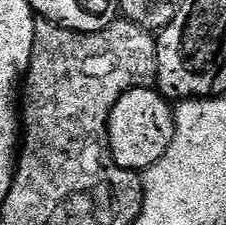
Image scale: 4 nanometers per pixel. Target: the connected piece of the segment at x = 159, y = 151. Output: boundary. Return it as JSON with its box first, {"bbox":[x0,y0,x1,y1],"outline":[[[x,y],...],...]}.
{"bbox":[106,88,174,171],"outline":[[[157,88],[133,89],[128,91],[112,107],[110,126],[106,128],[110,136],[110,154],[121,169],[145,171],[168,151],[174,134],[174,109]]]}

